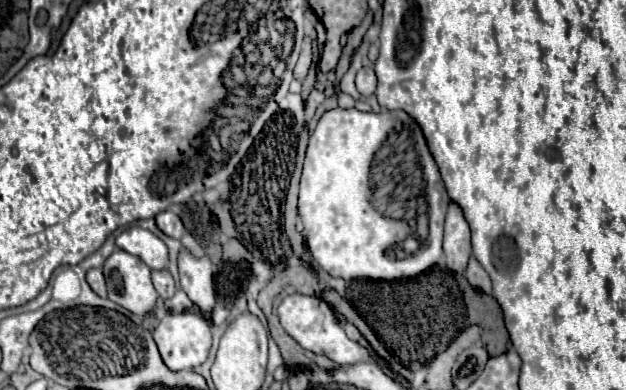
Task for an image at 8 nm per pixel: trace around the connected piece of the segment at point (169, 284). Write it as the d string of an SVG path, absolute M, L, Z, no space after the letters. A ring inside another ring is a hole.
M166 269L164 271L152 271L152 281L154 281L154 287L162 299L168 299L176 293L174 279L170 277L170 273Z

